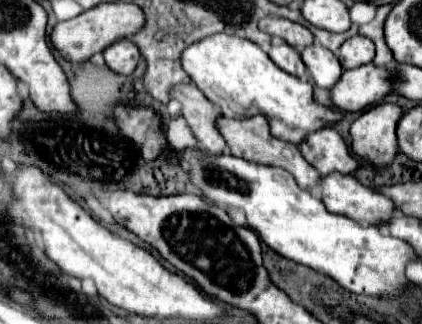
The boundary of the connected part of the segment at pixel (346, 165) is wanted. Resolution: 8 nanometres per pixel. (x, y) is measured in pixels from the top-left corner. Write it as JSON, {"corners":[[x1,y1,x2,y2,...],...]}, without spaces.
{"corners":[[332,126,310,134,308,140,304,140,304,144,300,144,298,148,302,156,324,176,332,172,354,174,360,166,358,160,350,156,344,138]]}

